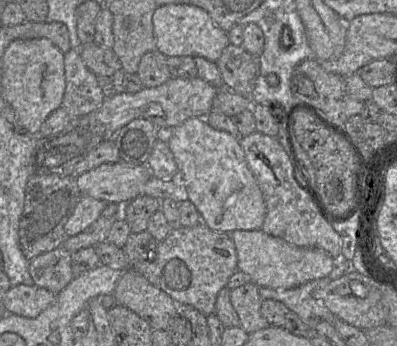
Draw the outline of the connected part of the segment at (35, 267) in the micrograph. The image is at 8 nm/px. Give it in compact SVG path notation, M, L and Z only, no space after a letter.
M59 246L30 260L29 272L34 285L57 295L74 278L72 253Z

